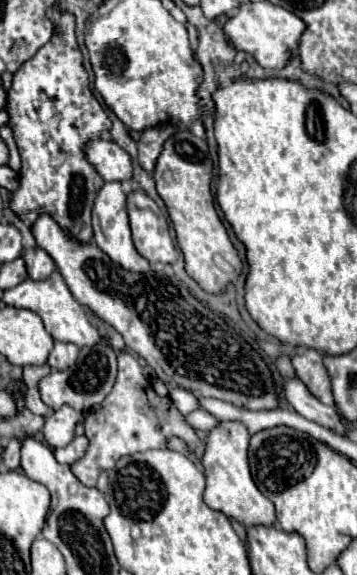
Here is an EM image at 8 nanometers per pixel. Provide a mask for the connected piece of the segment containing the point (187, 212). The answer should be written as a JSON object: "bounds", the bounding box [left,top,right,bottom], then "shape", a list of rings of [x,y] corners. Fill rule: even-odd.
{"bounds":[154,130,242,294],"shape":[[[178,130],[172,138],[166,140],[156,160],[154,182],[156,192],[168,208],[168,216],[176,230],[178,246],[184,252],[186,272],[202,286],[202,290],[212,294],[222,292],[228,282],[238,278],[242,262],[214,208],[210,192],[212,158],[206,142],[202,138],[196,138],[188,130]]]}

